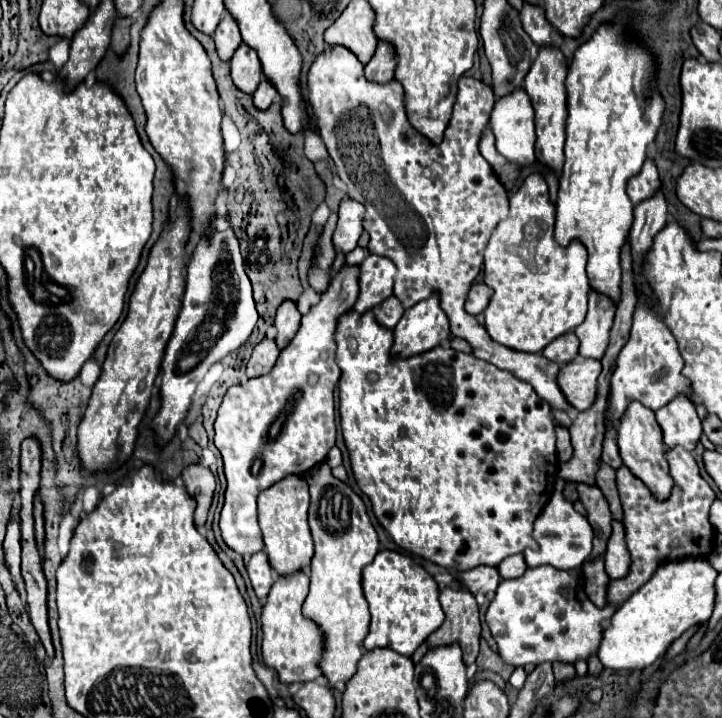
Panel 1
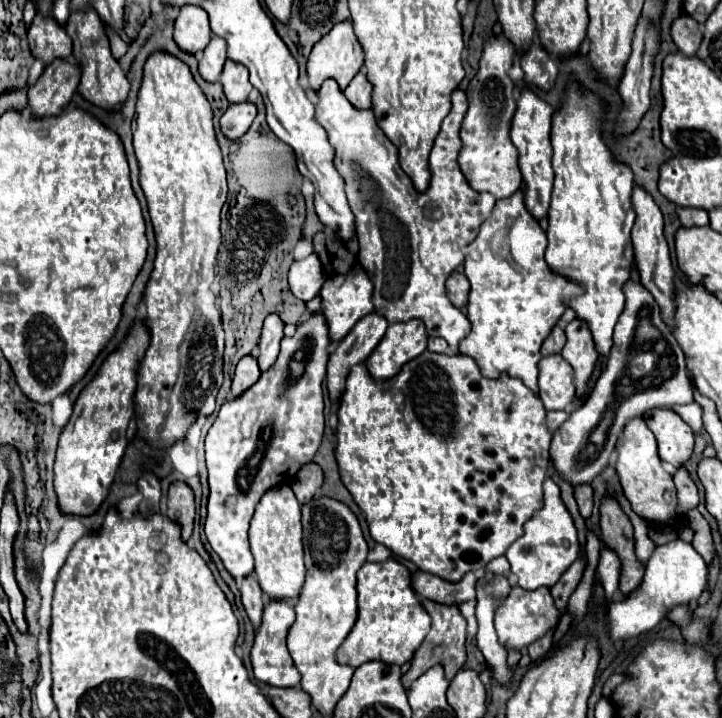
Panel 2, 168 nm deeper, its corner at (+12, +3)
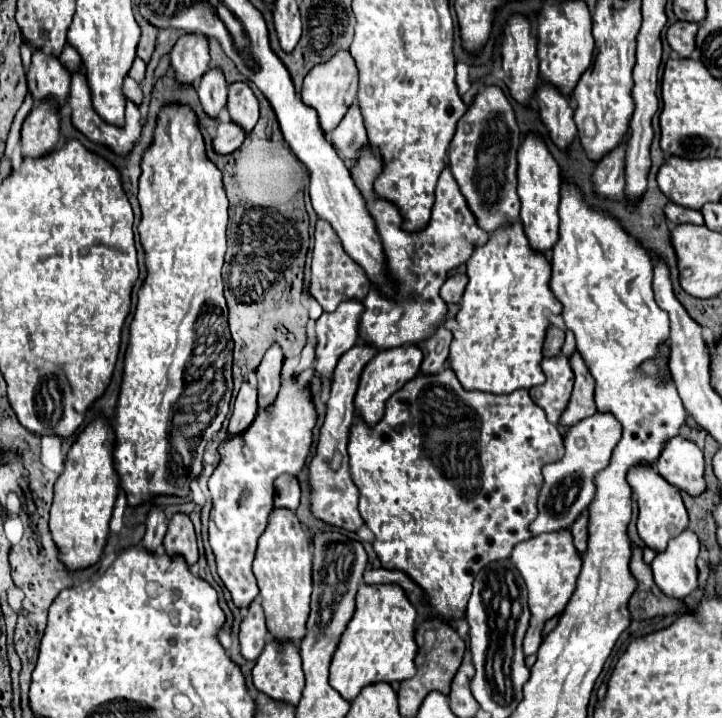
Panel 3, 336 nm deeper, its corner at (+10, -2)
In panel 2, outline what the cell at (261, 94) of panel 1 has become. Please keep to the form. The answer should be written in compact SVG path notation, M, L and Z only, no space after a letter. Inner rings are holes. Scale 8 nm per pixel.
M232 104L220 118L220 128L228 140L238 140L248 132L252 120L256 116L256 106L248 104Z

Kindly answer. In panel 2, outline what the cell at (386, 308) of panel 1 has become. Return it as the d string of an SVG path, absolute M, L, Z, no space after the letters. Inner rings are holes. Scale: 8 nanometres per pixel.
M372 312L372 314L364 316L356 324L356 328L330 354L326 386L328 386L328 394L332 400L334 412L344 394L344 382L346 382L346 376L350 374L350 368L356 364L362 364L370 356L370 352L382 340L386 328L388 328L388 322L384 320L384 316Z

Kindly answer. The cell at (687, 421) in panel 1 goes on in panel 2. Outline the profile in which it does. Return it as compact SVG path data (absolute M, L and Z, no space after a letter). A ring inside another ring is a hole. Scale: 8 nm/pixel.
M668 408L648 410L644 414L644 422L652 430L658 442L658 456L662 462L672 464L674 468L684 466L694 450L694 432L678 420L678 416Z

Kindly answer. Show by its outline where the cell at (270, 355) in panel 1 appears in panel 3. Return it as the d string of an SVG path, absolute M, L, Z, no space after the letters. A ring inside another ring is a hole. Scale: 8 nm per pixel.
M244 381L238 391L238 397L234 401L234 409L232 409L232 417L230 417L230 425L228 425L230 435L242 433L254 421L256 411L258 411L256 387L252 387L248 381Z

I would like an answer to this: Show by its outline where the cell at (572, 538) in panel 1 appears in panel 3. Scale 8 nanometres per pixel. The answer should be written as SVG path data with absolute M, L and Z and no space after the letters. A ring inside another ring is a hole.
M562 529L562 533L542 533L538 537L518 543L512 551L510 561L516 565L516 569L520 571L520 575L524 577L524 583L528 587L528 605L532 611L532 619L530 619L530 627L524 637L522 649L524 649L524 655L532 655L538 651L538 647L542 643L540 631L542 631L544 623L550 617L562 613L566 603L570 601L570 597L576 589L576 579L580 573L582 557L572 543L570 529Z

